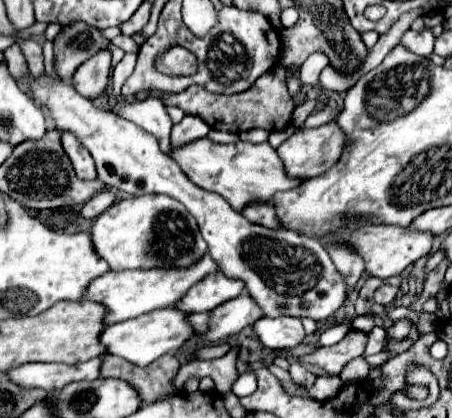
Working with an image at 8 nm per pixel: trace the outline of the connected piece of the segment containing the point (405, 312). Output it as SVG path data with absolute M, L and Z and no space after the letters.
M396 307L389 314L389 319L393 322L403 318L409 318L416 324L418 322L418 313L411 307Z

